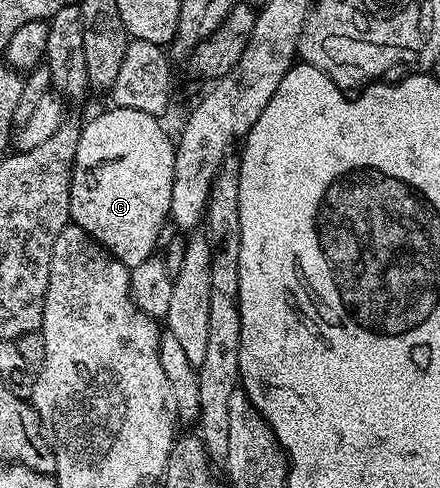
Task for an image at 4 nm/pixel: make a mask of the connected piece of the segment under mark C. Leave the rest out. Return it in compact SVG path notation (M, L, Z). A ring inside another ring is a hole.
M107 107L79 130L77 153L71 172L69 207L71 221L108 249L128 270L145 263L155 252L159 232L171 216L175 141L163 130L162 120L145 111Z

